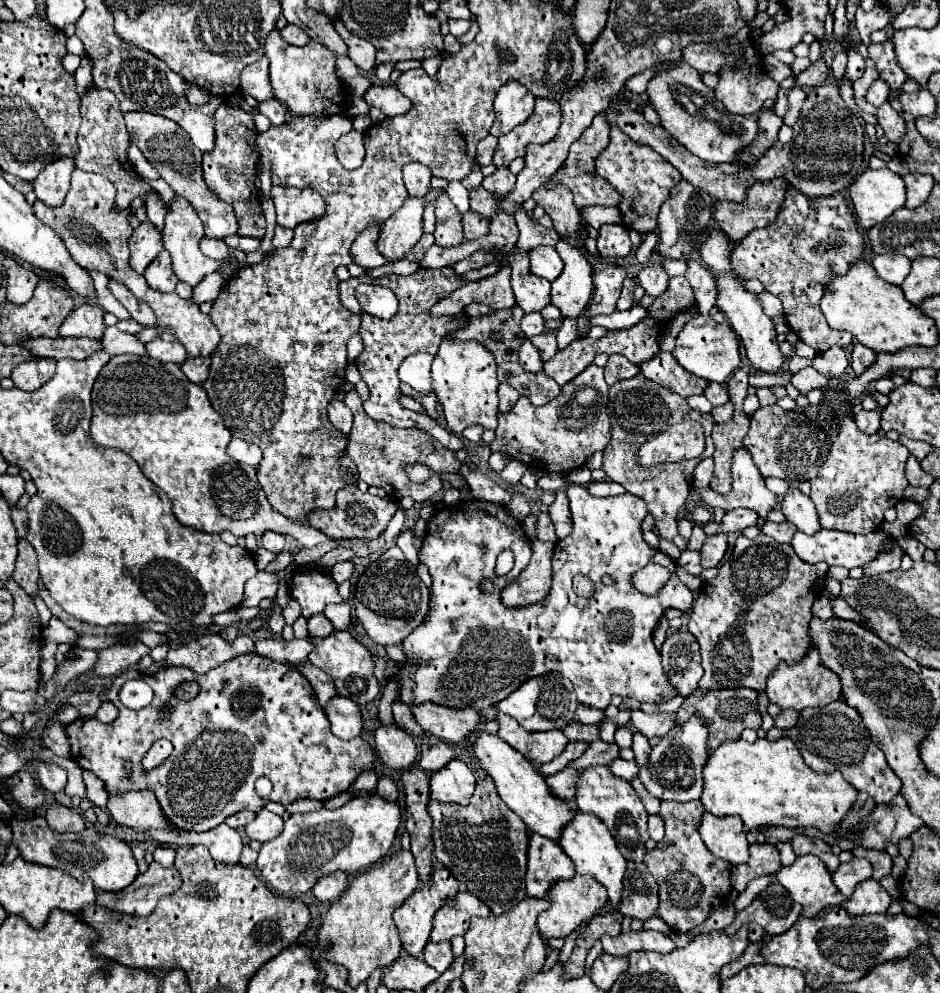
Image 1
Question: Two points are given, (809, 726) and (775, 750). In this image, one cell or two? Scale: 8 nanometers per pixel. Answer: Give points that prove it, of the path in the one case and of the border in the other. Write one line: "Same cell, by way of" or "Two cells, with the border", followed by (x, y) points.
Two cells, with the border (783, 737), (789, 737), (793, 741), (801, 752), (805, 763), (812, 770), (815, 770), (817, 773), (828, 774), (833, 773), (833, 771), (840, 772)

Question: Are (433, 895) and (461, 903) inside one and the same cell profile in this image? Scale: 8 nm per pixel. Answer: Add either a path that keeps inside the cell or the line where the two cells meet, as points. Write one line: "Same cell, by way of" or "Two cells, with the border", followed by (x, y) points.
Two cells, with the border (430, 940), (432, 920), (435, 913), (443, 907), (450, 896), (455, 896), (458, 891)

